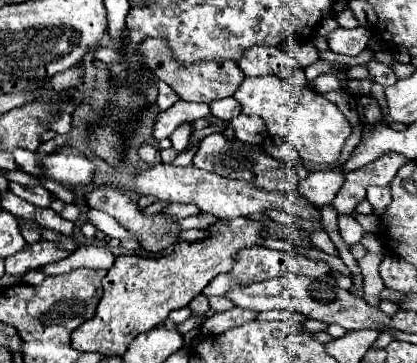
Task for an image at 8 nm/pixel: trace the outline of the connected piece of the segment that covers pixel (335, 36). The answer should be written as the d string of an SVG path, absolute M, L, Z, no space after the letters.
M337 28L329 34L329 48L333 52L341 52L341 54L349 54L349 56L357 56L365 46L367 46L369 34L365 28L355 28L355 30L347 30L347 28Z

